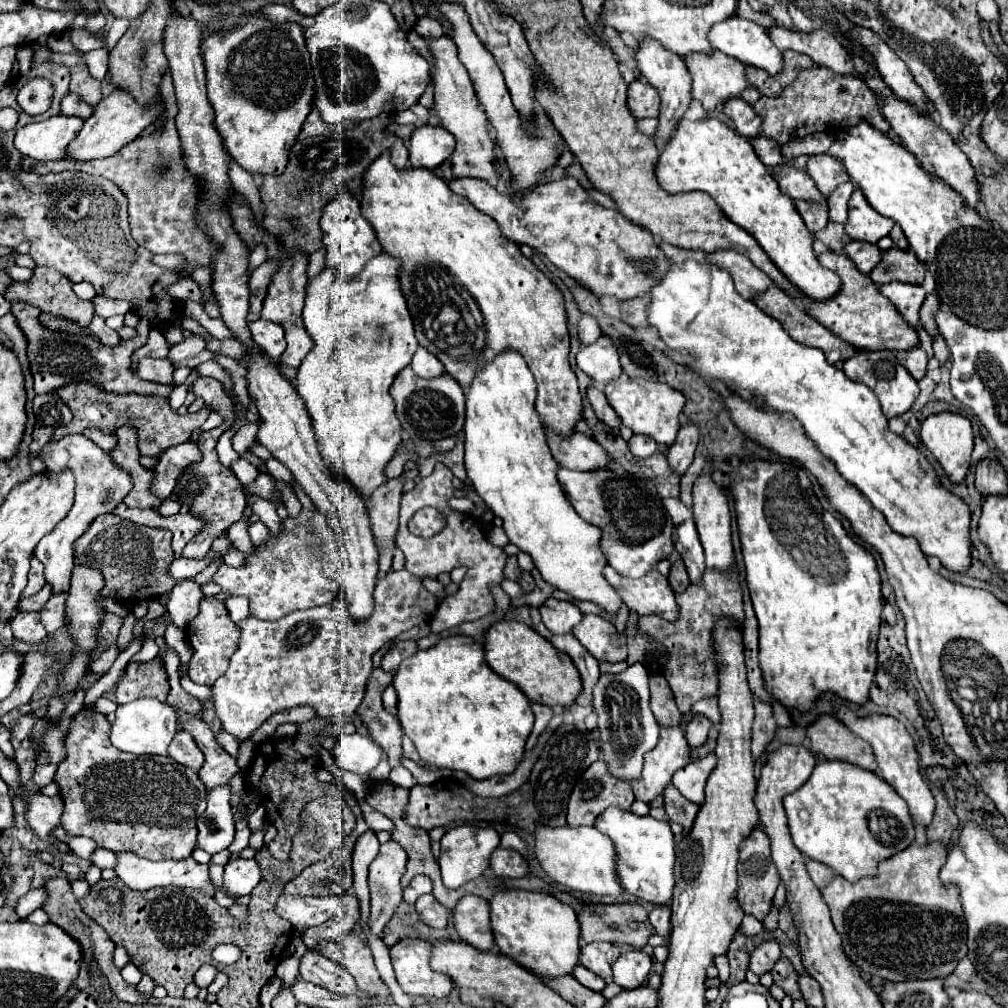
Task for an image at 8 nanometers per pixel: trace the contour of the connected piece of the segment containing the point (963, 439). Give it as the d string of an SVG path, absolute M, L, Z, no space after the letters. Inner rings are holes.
M955 412L933 414L921 424L919 436L943 466L949 480L955 484L963 482L973 450L971 422Z

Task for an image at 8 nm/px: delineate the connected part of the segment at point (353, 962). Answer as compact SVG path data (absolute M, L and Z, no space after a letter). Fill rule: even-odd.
M349 934L343 944L335 942L323 942L321 944L321 954L339 962L357 982L357 988L371 998L377 998L381 1004L391 1002L391 992L387 984L381 980L375 964L371 950L363 946L355 934Z

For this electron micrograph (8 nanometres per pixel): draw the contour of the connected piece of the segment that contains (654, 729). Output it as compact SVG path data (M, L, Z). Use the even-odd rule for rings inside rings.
M637 662L619 674L601 674L593 688L593 710L599 716L597 730L601 732L599 746L603 760L615 778L623 778L627 782L639 780L643 770L643 756L655 748L659 738L659 724L649 708L647 678L649 674L645 666Z

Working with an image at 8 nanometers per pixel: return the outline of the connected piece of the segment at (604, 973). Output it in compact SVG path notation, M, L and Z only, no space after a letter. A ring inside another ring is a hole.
M591 942L591 944L581 944L581 956L579 962L595 972L601 978L611 976L611 966L619 958L621 950L615 944L609 942Z

